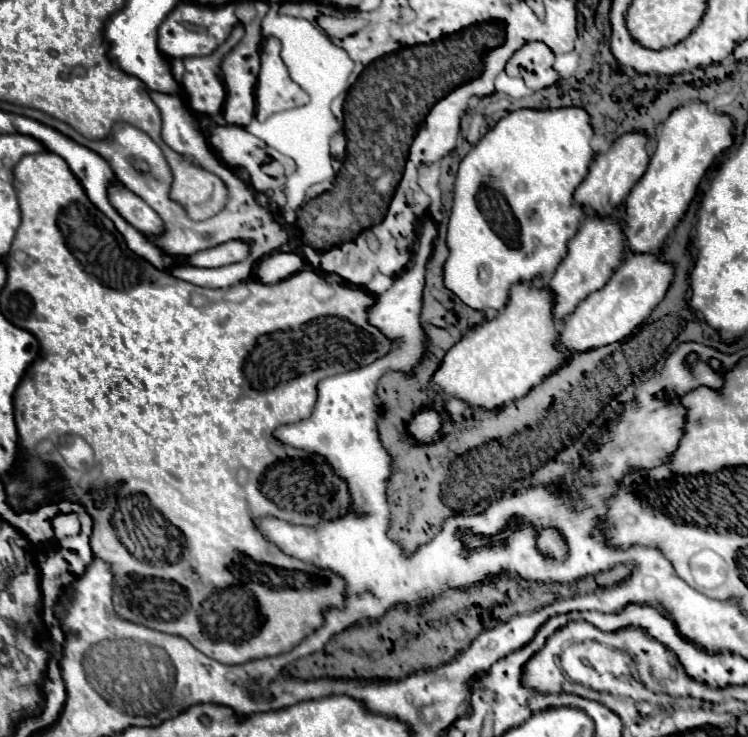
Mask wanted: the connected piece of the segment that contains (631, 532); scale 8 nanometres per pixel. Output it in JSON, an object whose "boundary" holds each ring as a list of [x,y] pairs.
{"boundary":[[[622,490],[622,494],[618,494],[610,502],[610,520],[614,524],[614,530],[610,532],[612,544],[622,546],[622,548],[626,548],[630,544],[658,546],[668,556],[668,560],[674,564],[676,574],[695,590],[698,588],[698,584],[694,582],[694,578],[690,574],[688,562],[698,552],[710,550],[710,534],[706,534],[706,530],[702,530],[702,526],[674,526],[674,522],[670,522],[670,518],[666,518],[666,514],[654,514],[654,510],[646,510],[646,506],[640,506],[638,502],[634,502],[632,496],[626,496],[626,490]]]}

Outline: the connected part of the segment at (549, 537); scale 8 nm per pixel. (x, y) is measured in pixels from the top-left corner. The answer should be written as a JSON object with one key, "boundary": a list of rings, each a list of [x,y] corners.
{"boundary":[[[542,530],[540,532],[540,536],[538,536],[538,548],[542,552],[554,554],[556,558],[564,558],[564,554],[566,554],[566,546],[564,546],[562,538],[558,536],[558,532],[554,532],[554,530]]]}

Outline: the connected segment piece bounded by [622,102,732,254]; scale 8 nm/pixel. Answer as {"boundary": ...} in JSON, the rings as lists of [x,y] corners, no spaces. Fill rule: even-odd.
{"boundary":[[[688,102],[668,116],[646,174],[632,188],[628,200],[624,202],[622,230],[626,238],[626,252],[646,254],[662,250],[662,244],[692,202],[702,176],[714,158],[730,146],[732,120],[728,116],[710,112],[704,102]]]}

